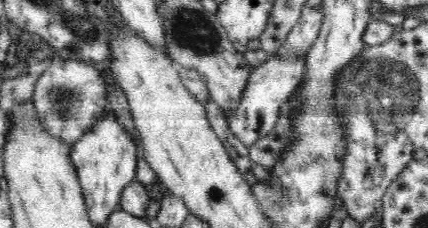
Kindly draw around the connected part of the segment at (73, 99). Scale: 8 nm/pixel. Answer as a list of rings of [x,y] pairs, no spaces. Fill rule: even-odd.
[[[52,56],[52,64],[41,77],[38,77],[31,98],[48,131],[53,136],[74,144],[97,123],[98,116],[108,110],[106,103],[108,87],[109,84],[105,82],[103,73],[91,63],[83,62],[81,59]]]

